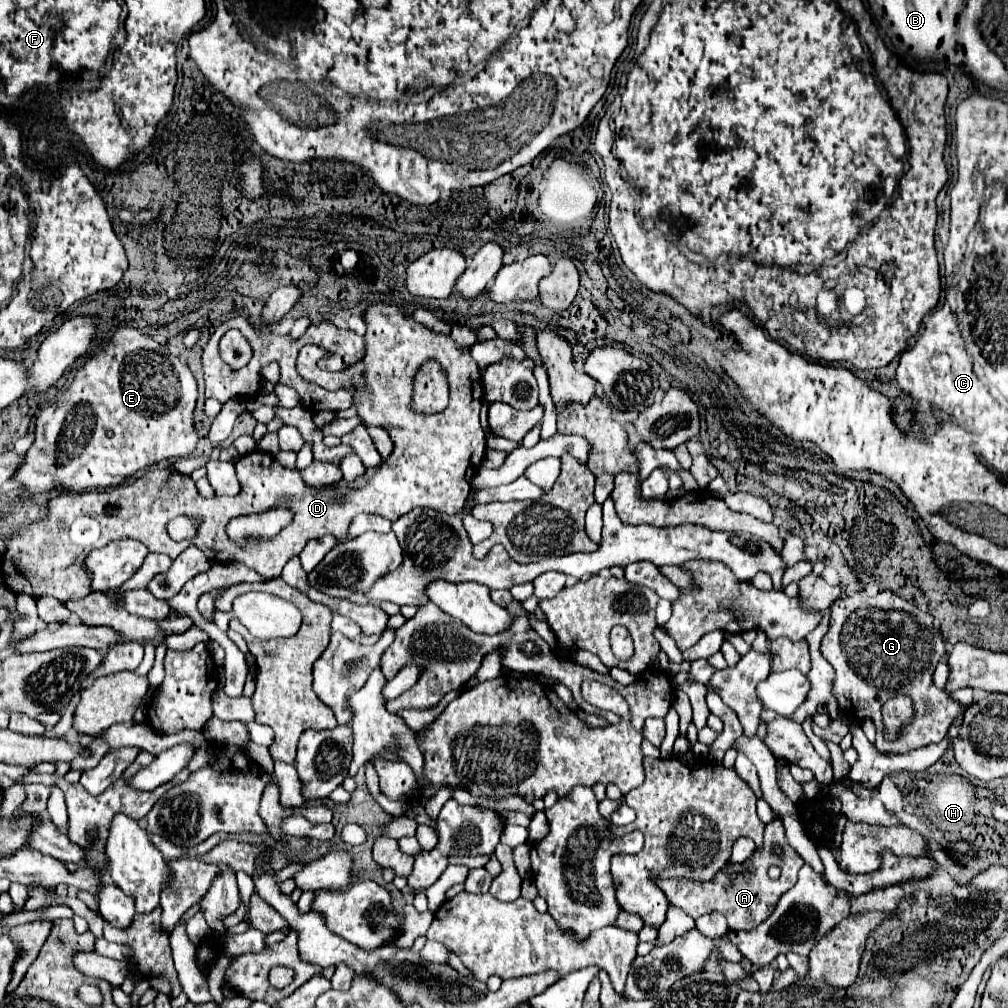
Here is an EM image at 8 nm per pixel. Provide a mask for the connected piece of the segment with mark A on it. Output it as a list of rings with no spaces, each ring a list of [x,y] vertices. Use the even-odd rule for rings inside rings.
[[[775,818],[775,822],[765,826],[765,842],[761,850],[755,850],[749,862],[745,864],[729,864],[723,872],[719,872],[711,882],[683,882],[683,880],[657,880],[661,890],[665,892],[669,904],[681,908],[687,916],[699,918],[703,914],[711,912],[721,912],[731,930],[753,930],[759,926],[775,908],[775,902],[795,886],[797,882],[797,872],[803,866],[801,856],[785,842],[785,832],[783,832],[783,822]],[[773,846],[781,848],[781,854],[777,856],[773,852]],[[769,866],[779,866],[783,872],[777,880],[769,880],[767,868]]]

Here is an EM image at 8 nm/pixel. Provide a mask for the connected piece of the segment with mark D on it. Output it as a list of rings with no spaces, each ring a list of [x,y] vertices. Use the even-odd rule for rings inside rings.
[[[377,302],[371,304],[365,312],[365,322],[367,322],[367,334],[365,334],[365,358],[347,370],[339,372],[327,372],[317,366],[321,358],[325,358],[323,350],[319,346],[303,346],[297,356],[297,372],[301,378],[307,382],[319,384],[321,388],[327,390],[339,390],[339,388],[349,388],[355,394],[355,406],[359,410],[359,416],[363,418],[365,426],[381,426],[389,432],[393,440],[393,452],[389,458],[381,462],[377,468],[369,468],[365,474],[355,478],[353,482],[339,480],[335,486],[327,488],[309,488],[301,474],[297,470],[283,468],[271,454],[265,452],[249,452],[245,454],[237,464],[237,476],[241,482],[241,492],[237,496],[213,496],[213,498],[203,498],[195,482],[177,472],[175,468],[163,468],[163,470],[149,470],[141,478],[137,478],[129,486],[117,486],[111,490],[91,490],[91,492],[61,492],[59,496],[51,498],[47,502],[47,518],[43,522],[31,522],[27,528],[21,528],[15,536],[5,540],[5,552],[1,556],[3,562],[3,582],[7,590],[13,594],[27,594],[31,598],[43,598],[43,596],[53,596],[59,602],[67,602],[71,598],[83,598],[87,590],[87,574],[83,574],[83,558],[95,548],[103,548],[105,544],[113,540],[125,540],[133,538],[139,540],[147,546],[149,552],[157,554],[167,554],[171,560],[175,560],[187,546],[197,546],[203,550],[203,554],[213,560],[213,562],[243,562],[257,570],[261,576],[267,580],[277,578],[293,556],[299,556],[305,544],[313,538],[319,538],[323,534],[333,534],[339,542],[347,538],[347,528],[351,520],[357,514],[379,514],[391,522],[395,522],[399,516],[407,514],[413,508],[435,508],[445,514],[459,514],[463,510],[463,502],[467,494],[471,492],[471,478],[475,476],[475,470],[479,470],[487,442],[485,442],[485,432],[479,424],[479,410],[483,404],[483,386],[481,386],[481,372],[475,360],[471,358],[469,350],[461,352],[455,342],[451,340],[449,334],[437,334],[425,326],[419,326],[413,318],[401,314],[401,310],[393,304],[387,302]],[[435,360],[447,374],[447,384],[449,384],[449,404],[443,412],[439,414],[415,414],[413,408],[409,406],[409,396],[413,390],[413,376],[419,372],[423,362]],[[281,498],[289,498],[289,510],[293,512],[291,524],[287,524],[277,536],[273,538],[251,538],[247,540],[245,546],[239,546],[235,540],[231,540],[225,532],[225,526],[229,524],[231,518],[237,516],[249,516],[249,514],[259,514],[267,512],[273,506],[279,506]],[[173,516],[193,516],[201,520],[201,526],[195,532],[195,538],[183,540],[183,542],[173,542],[167,534],[167,524],[173,520]],[[23,578],[25,584],[19,584],[17,580]]]

